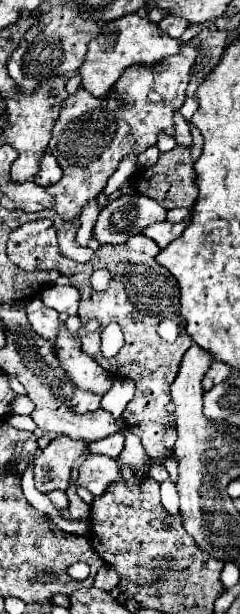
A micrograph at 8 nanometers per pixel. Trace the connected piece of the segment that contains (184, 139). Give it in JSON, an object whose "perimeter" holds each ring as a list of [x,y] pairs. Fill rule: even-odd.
{"perimeter":[[[178,114],[176,118],[174,118],[174,122],[176,122],[176,142],[180,144],[180,146],[184,146],[184,148],[192,148],[192,134],[190,134],[190,128],[188,128],[188,124],[186,124],[186,120],[182,118],[182,114]]]}

